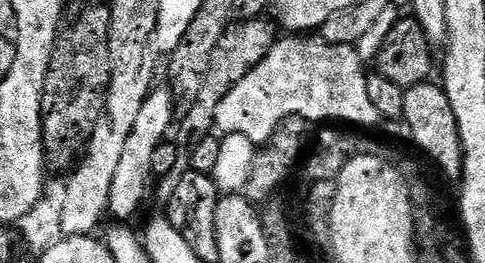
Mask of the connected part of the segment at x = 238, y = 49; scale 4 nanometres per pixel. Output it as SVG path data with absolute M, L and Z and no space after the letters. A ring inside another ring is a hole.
M257 19L254 21L236 21L228 26L228 30L222 35L222 39L218 39L218 47L214 47L210 67L202 79L202 91L198 91L198 95L191 98L189 105L192 106L189 107L188 114L184 117L186 124L215 126L218 103L222 103L222 99L226 99L230 90L251 69L258 67L258 63L262 63L262 59L266 59L266 55L276 44L278 29L273 22L272 25L268 19Z

